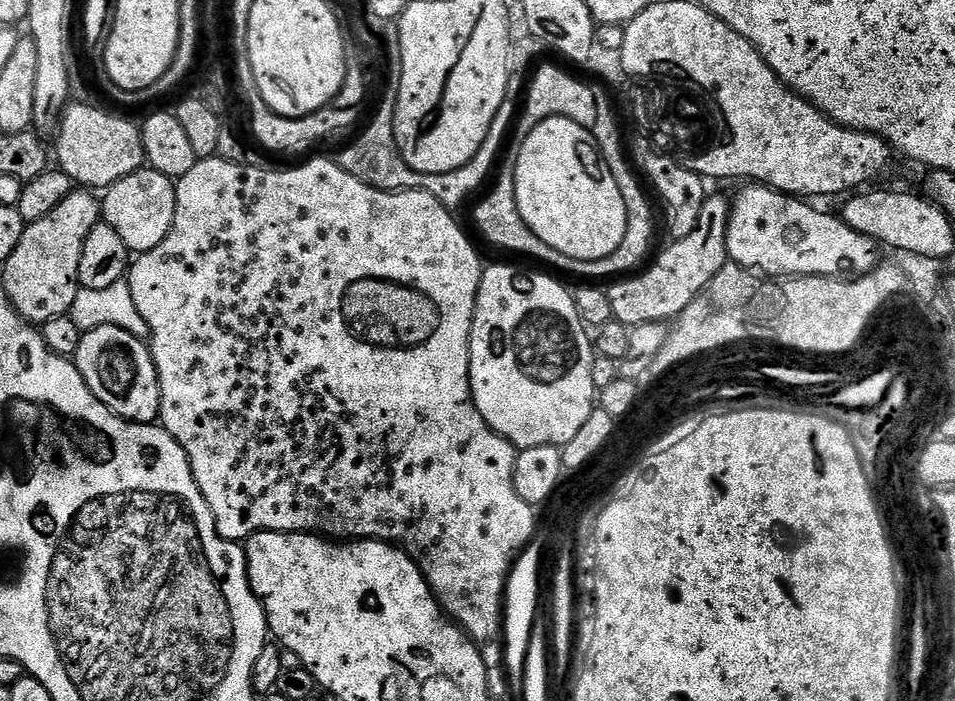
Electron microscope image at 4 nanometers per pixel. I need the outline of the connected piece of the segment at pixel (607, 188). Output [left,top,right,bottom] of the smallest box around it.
[514,116,626,260]

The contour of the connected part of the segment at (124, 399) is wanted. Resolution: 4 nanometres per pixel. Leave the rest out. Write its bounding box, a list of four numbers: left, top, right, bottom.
[74,326,160,424]

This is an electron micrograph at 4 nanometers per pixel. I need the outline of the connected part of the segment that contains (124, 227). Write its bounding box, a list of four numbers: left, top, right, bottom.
[102,166,176,253]

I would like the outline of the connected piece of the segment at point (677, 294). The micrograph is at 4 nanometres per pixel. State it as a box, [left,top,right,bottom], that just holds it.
[607,195,729,328]

